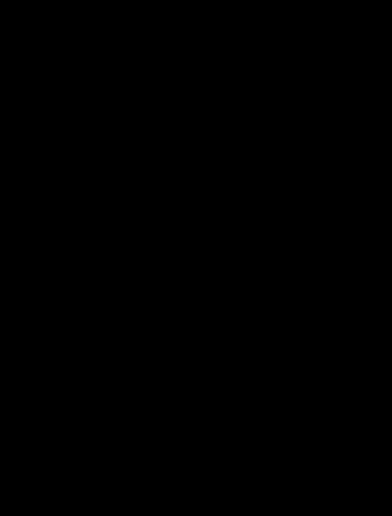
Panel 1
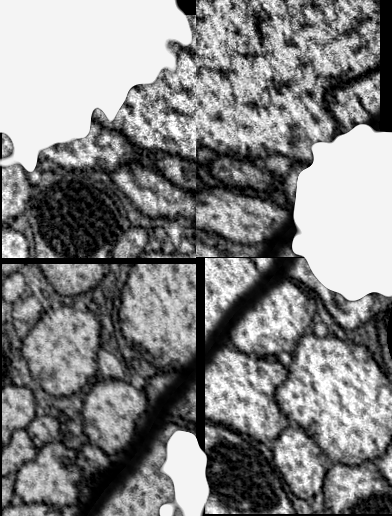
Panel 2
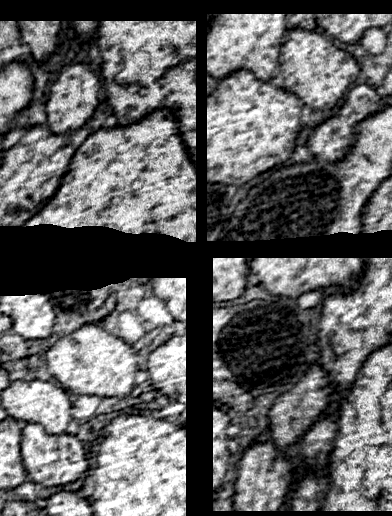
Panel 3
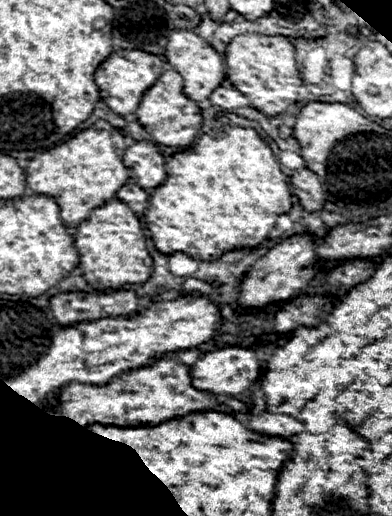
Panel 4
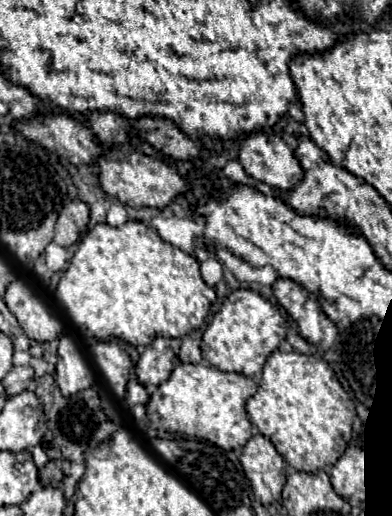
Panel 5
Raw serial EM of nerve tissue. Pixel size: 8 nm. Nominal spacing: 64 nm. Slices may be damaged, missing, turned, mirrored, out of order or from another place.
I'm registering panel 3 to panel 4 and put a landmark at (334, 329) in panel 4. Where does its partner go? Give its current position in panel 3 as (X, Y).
(349, 484)

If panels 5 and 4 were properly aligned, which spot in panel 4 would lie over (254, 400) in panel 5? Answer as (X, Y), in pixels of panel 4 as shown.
(56, 209)

